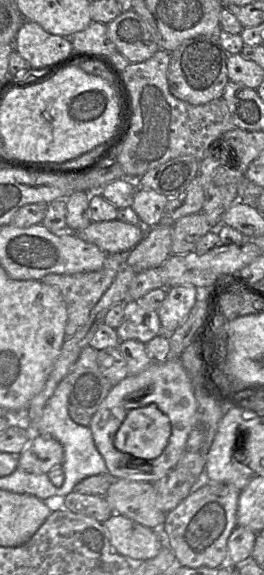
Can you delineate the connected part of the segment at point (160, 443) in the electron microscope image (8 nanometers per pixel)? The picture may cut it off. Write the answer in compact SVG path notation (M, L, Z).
M156 405L130 410L114 438L114 446L133 457L152 460L164 451L171 434L167 415Z

